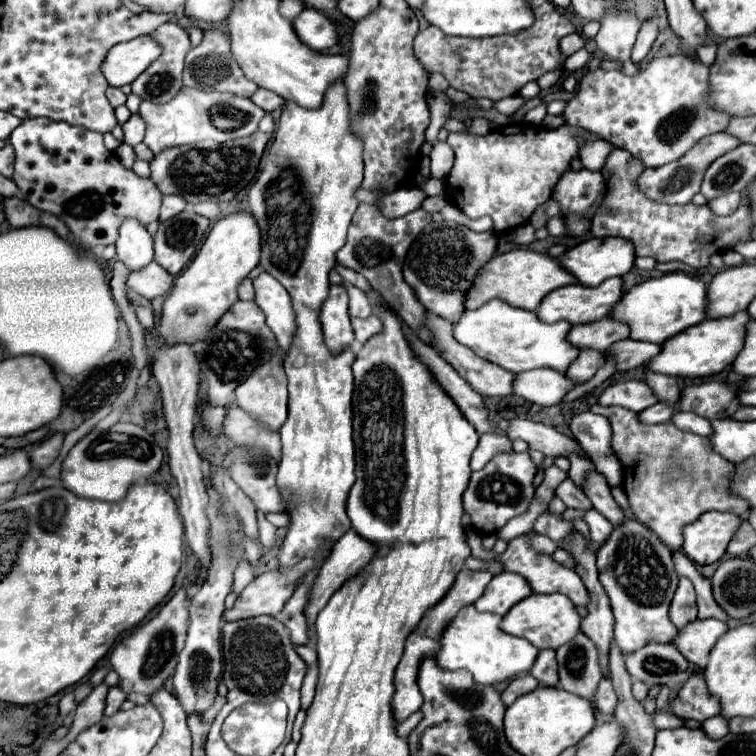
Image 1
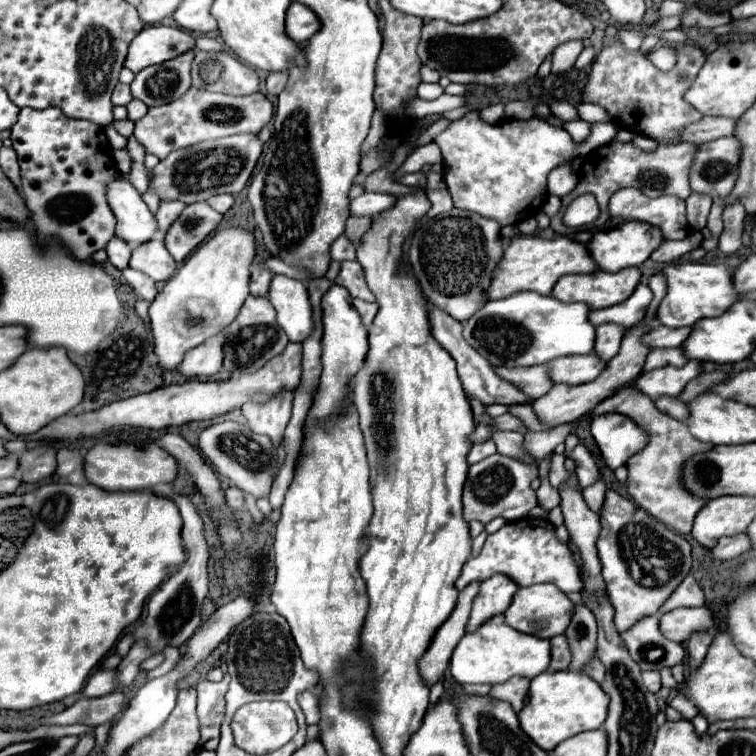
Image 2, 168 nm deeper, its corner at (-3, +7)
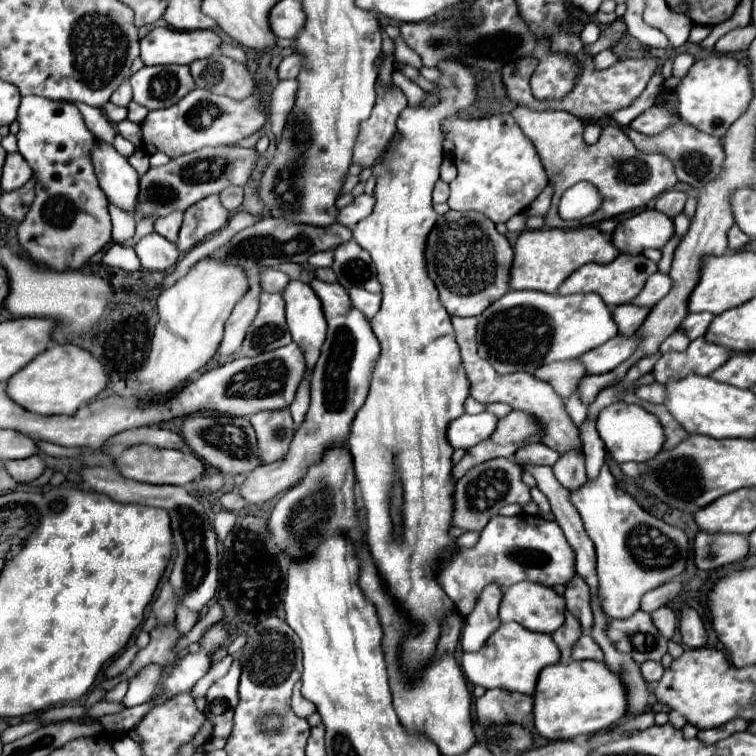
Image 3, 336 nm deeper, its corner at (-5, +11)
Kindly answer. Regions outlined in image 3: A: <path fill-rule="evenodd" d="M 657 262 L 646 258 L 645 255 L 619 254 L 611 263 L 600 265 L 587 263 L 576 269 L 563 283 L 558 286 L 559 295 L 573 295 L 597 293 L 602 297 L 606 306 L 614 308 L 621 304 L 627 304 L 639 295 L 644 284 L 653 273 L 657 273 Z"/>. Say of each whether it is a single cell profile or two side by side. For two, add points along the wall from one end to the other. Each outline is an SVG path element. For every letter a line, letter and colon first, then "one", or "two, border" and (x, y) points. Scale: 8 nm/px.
A: one

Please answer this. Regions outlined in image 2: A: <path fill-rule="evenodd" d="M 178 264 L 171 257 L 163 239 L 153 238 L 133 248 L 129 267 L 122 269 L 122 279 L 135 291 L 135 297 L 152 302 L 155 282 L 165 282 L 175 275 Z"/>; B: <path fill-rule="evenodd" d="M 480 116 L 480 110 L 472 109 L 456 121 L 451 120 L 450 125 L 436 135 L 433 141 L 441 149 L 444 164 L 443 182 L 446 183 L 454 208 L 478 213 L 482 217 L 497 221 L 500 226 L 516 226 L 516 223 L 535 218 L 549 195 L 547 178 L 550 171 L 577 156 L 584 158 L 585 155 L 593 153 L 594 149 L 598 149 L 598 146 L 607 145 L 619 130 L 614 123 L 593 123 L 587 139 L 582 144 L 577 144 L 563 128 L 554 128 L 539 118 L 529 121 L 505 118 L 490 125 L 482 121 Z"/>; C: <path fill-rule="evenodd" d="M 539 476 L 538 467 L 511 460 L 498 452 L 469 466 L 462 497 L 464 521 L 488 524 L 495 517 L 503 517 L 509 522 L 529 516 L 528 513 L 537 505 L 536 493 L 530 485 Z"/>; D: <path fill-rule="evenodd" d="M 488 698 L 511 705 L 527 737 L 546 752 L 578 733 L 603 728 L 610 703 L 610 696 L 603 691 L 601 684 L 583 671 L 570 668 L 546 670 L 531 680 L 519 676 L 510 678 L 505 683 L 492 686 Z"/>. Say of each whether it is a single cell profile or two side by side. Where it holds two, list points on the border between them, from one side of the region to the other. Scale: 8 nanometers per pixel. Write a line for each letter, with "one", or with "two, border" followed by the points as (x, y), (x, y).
A: two, border (129, 266), (140, 270), (155, 281)
B: one
C: one
D: two, border (530, 680), (528, 694), (518, 714)

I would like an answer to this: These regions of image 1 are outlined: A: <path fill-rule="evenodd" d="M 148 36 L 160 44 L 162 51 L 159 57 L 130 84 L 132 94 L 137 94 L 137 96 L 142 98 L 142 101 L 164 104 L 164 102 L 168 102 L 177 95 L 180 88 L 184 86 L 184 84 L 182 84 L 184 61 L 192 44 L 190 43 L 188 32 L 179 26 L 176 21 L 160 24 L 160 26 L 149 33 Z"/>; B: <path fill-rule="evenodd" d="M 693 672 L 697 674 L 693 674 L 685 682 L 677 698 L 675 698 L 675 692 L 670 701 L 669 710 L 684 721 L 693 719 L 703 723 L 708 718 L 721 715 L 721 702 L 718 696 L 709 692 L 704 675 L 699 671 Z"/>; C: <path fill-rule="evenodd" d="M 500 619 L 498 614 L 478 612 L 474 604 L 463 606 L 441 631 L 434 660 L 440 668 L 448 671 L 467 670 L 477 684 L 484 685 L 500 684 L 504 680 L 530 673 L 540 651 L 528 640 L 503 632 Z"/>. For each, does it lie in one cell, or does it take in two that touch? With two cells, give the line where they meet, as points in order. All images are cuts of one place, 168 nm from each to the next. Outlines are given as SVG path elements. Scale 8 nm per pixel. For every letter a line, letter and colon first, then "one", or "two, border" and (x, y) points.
A: one
B: one
C: one

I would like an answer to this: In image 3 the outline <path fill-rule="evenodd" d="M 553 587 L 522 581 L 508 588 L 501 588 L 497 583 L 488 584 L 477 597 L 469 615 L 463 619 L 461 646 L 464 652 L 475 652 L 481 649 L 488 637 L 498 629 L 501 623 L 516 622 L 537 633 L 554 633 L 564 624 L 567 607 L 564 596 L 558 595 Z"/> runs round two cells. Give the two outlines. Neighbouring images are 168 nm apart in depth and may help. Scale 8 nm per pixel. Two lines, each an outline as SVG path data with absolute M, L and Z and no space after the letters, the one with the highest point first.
M522 581L508 588L503 588L502 602L500 602L499 619L501 623L516 622L537 633L554 633L564 624L567 607L564 596L558 595L553 587Z
M491 583L477 597L474 610L463 619L460 643L464 652L481 649L488 637L501 625L499 608L502 596L503 588L497 583Z

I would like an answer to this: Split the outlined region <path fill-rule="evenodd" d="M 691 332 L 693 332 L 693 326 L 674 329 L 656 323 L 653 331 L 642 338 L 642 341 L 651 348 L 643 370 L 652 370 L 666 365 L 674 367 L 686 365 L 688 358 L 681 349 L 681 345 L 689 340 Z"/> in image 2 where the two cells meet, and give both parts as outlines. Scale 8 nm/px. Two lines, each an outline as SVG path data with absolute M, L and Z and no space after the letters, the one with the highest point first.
M656 323L653 331L647 333L642 341L651 349L681 347L682 344L689 340L691 332L693 332L693 326L674 329Z
M681 347L651 349L650 354L647 355L643 370L652 370L666 365L682 367L687 362L688 358L686 358L686 354Z

